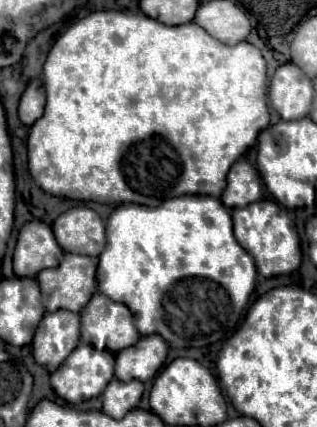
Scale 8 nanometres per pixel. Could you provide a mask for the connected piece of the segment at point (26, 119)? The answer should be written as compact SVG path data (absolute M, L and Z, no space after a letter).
M33 79L29 81L25 93L21 95L19 119L27 127L31 127L43 115L43 109L45 109L45 89L43 89L41 79Z

